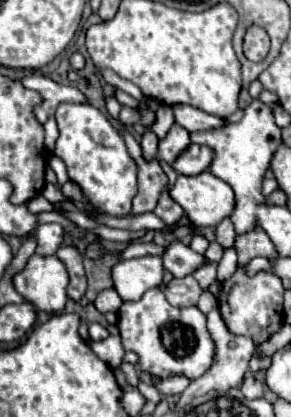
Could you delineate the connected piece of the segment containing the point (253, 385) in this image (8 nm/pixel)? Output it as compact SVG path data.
M251 373L245 375L245 379L243 379L243 383L241 383L239 389L241 389L241 393L247 399L259 399L259 397L263 397L263 385Z

